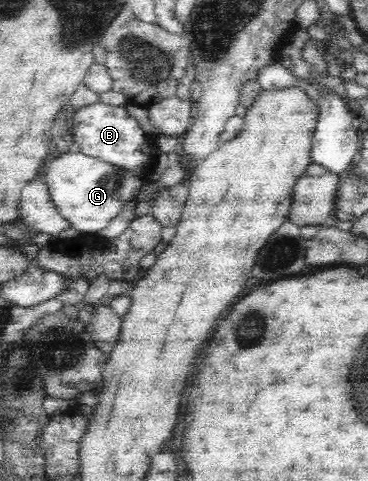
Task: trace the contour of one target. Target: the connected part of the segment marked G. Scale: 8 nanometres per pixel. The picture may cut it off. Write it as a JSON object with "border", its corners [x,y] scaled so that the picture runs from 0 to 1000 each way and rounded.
{"border":[[[190,310],[177,318],[144,320],[128,335],[128,358],[122,358],[122,385],[139,422],[160,439],[160,445],[188,466],[188,472],[212,478],[220,486],[272,486],[293,464],[323,445],[334,424],[351,416],[361,399],[378,395],[386,372],[372,374],[361,360],[337,349],[288,341],[253,324],[236,324],[220,316]]]}

